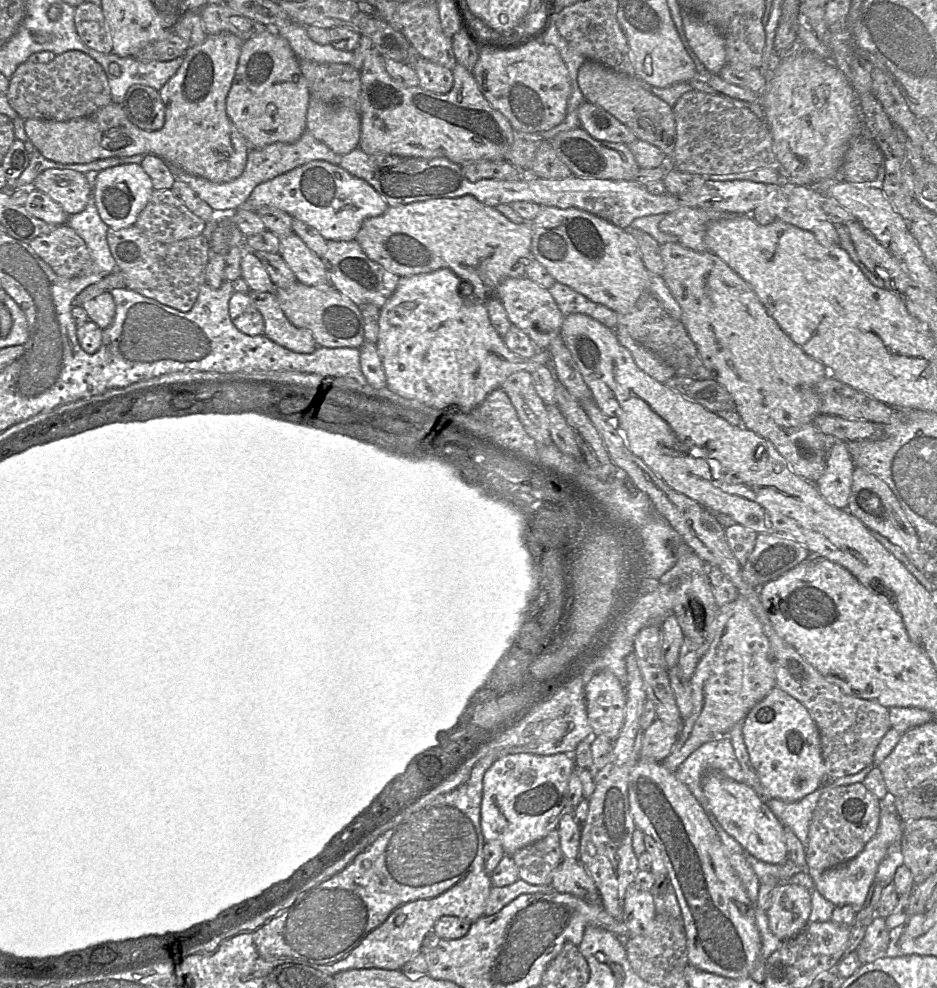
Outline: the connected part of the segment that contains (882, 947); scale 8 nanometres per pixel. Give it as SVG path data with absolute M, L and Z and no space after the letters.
M876 915L856 949L861 964L874 962L887 955L891 932L892 930L886 925L885 918Z

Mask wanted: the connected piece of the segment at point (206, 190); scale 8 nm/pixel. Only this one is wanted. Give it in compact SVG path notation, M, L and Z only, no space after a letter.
M306 130L302 136L294 143L276 142L265 147L250 147L247 156L247 163L243 173L236 179L225 182L215 183L200 176L192 175L177 166L169 165L176 179L187 183L209 206L217 213L216 218L206 222L204 235L211 245L211 240L215 229L220 223L220 214L231 213L244 204L254 189L261 183L269 181L281 174L289 172L299 166L311 161L326 161L331 164L339 165L341 155L334 153L328 146L319 141L313 134Z

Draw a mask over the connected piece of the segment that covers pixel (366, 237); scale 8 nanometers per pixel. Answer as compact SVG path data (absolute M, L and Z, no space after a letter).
M464 195L388 206L384 214L363 222L355 241L371 260L401 278L431 273L441 268L450 269L461 281L469 282L478 300L485 303L496 295L504 279L525 276L526 260L531 255L532 229L530 223L516 224L495 207L483 204L471 195Z

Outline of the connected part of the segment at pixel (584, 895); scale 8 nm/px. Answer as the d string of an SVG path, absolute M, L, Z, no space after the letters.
M564 859L553 871L549 886L558 893L567 893L589 904L600 904L597 887L579 860Z

